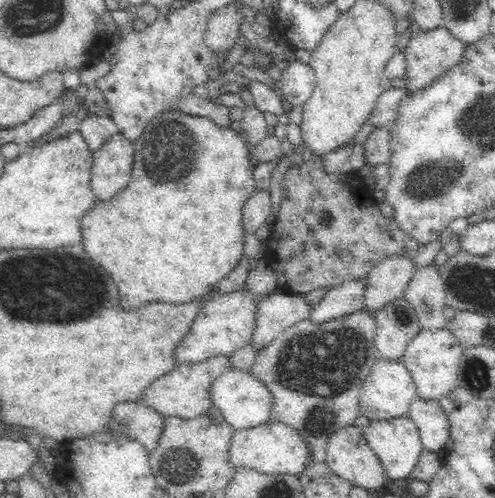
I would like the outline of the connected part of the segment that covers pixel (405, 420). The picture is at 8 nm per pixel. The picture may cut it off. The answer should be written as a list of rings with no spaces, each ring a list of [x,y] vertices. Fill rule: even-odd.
[[[402,415],[388,420],[371,421],[369,426],[363,428],[367,441],[372,450],[378,454],[385,465],[388,479],[411,479],[411,474],[418,464],[420,455],[425,450],[420,429],[416,423],[408,416]]]

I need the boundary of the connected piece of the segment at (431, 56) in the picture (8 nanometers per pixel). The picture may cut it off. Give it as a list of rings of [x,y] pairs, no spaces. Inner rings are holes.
[[[446,26],[414,33],[404,49],[407,57],[407,68],[404,75],[405,86],[410,91],[415,91],[434,82],[437,78],[446,74],[448,70],[454,69],[460,62],[463,62],[468,48],[469,44],[455,36]]]

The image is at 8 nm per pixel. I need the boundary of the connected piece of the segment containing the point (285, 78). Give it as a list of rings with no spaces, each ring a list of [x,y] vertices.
[[[290,61],[282,71],[279,85],[290,105],[302,107],[316,86],[314,69],[310,63]]]

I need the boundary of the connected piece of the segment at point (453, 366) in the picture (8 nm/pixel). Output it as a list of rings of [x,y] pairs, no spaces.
[[[445,326],[442,328],[423,328],[407,346],[402,361],[413,374],[418,395],[423,399],[439,399],[458,384],[459,361],[465,348],[458,342],[456,335]]]

